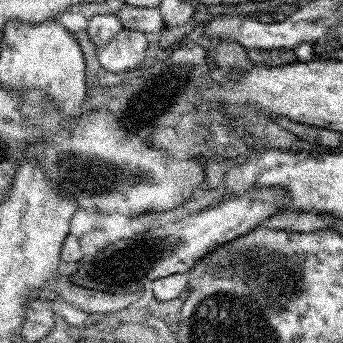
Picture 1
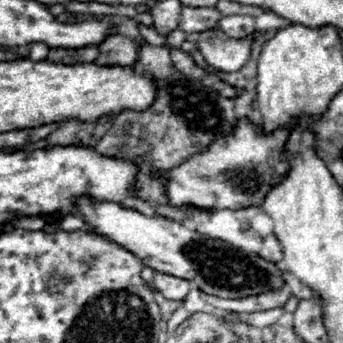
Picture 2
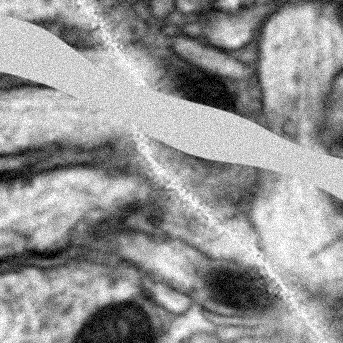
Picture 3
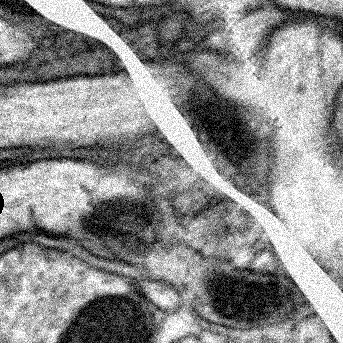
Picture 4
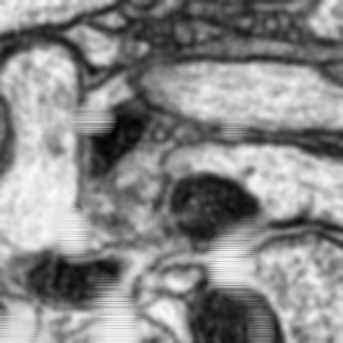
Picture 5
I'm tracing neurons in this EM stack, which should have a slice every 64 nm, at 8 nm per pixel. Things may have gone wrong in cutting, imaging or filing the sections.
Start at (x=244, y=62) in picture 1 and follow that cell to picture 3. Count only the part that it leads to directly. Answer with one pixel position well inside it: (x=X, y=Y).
(x=119, y=26)

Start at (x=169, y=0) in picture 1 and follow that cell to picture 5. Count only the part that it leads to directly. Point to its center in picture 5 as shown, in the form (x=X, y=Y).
(x=183, y=37)

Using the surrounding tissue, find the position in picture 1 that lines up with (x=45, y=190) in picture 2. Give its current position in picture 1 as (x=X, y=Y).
(x=297, y=190)

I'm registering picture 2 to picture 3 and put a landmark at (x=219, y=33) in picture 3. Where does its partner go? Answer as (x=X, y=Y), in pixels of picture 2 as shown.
(x=220, y=52)

